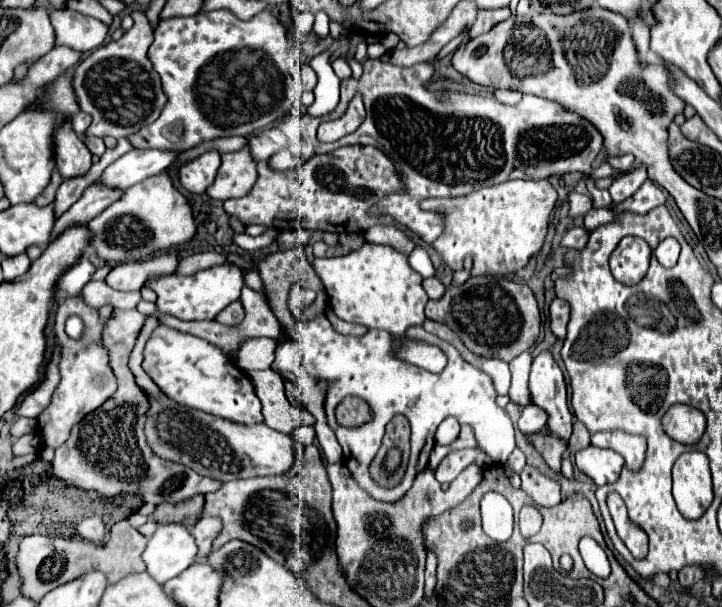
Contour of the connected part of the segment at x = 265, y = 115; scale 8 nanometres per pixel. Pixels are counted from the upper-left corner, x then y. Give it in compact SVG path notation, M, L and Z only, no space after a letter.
M209 11L159 21L155 41L149 47L149 59L161 77L167 103L157 121L127 137L129 143L133 149L161 149L179 153L219 137L247 137L279 121L289 111L289 103L285 103L287 83L291 81L291 75L285 69L287 47L287 31L269 11L261 11L247 21L237 19L229 11Z

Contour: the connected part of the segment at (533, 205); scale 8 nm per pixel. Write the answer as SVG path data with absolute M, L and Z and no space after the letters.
M505 181L491 187L481 187L463 197L423 199L419 207L423 211L433 211L443 217L445 229L433 243L433 249L439 253L443 263L451 271L459 271L463 269L463 257L471 253L475 257L471 277L475 277L475 275L511 275L511 273L517 273L521 267L525 267L529 259L537 255L543 247L547 227L549 227L549 215L555 207L555 201L557 201L557 191L551 187L549 181Z

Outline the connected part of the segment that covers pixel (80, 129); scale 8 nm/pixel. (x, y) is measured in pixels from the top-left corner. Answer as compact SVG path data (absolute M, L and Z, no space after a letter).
M77 111L77 113L73 115L73 127L75 127L75 131L77 131L79 135L83 135L89 125L91 125L91 115L87 115L87 113L83 113L83 111Z

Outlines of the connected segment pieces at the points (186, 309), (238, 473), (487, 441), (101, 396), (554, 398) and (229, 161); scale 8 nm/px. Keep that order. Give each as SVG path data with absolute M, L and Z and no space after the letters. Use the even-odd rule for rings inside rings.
M233 263L213 265L209 269L197 271L195 275L183 277L183 275L161 275L151 279L149 287L159 295L157 297L157 315L175 315L177 319L212 320L217 317L219 311L223 311L229 303L237 301L243 287L243 273Z
M147 317L135 347L129 355L129 369L135 377L135 383L145 391L149 409L145 419L145 437L151 451L167 461L181 463L195 473L219 481L231 481L241 477L259 477L259 475L281 475L291 469L297 451L293 449L293 437L279 433L267 425L239 425L233 421L225 421L221 417L211 417L203 411L175 405L157 385L149 379L149 375L141 369L143 347L149 339L149 333L157 327L155 317Z
M319 315L311 321L305 321L299 325L299 345L303 351L303 365L305 369L319 379L331 381L331 387L327 389L327 401L325 401L325 413L329 427L335 431L337 441L343 447L343 463L349 469L351 477L357 481L357 485L373 499L377 501L399 501L413 485L413 479L417 473L421 473L427 463L429 455L435 445L435 429L439 423L447 417L455 417L461 425L469 425L475 433L477 447L483 449L495 463L505 463L509 453L515 449L515 437L513 437L513 423L505 409L495 405L495 389L491 383L491 377L477 367L469 365L455 347L449 343L437 339L435 335L423 331L423 327L414 326L406 331L406 337L413 341L425 341L425 343L437 343L437 347L443 349L443 353L449 357L447 367L433 375L433 373L415 367L411 363L401 361L395 355L393 335L381 329L367 331L361 337L345 337L333 331L331 323L325 315ZM345 397L359 397L369 403L373 411L373 419L367 425L361 427L341 427L335 419L335 407ZM393 415L405 415L411 423L409 469L403 477L403 481L393 489L383 489L373 483L369 477L369 463L373 461L383 433L385 425L393 419Z
M71 297L65 299L59 309L57 309L57 319L55 319L55 335L63 343L63 359L61 359L61 383L57 385L51 403L47 409L41 411L37 417L37 435L41 439L43 447L53 447L57 449L59 445L65 443L71 427L79 423L87 413L95 411L99 405L103 405L113 393L115 393L115 375L111 373L111 367L107 367L107 351L99 343L99 333L103 331L105 323L99 319L99 311L91 309L83 303L81 297ZM71 315L79 315L85 323L85 331L81 339L71 339L65 333L65 321Z
M541 351L529 373L531 403L547 413L547 429L559 439L569 441L573 433L573 413L567 403L565 377L551 351Z
M247 145L239 151L221 153L221 167L217 171L213 185L207 187L207 195L211 199L221 201L247 195L251 183L255 183L255 175L257 175L257 163L253 161Z

